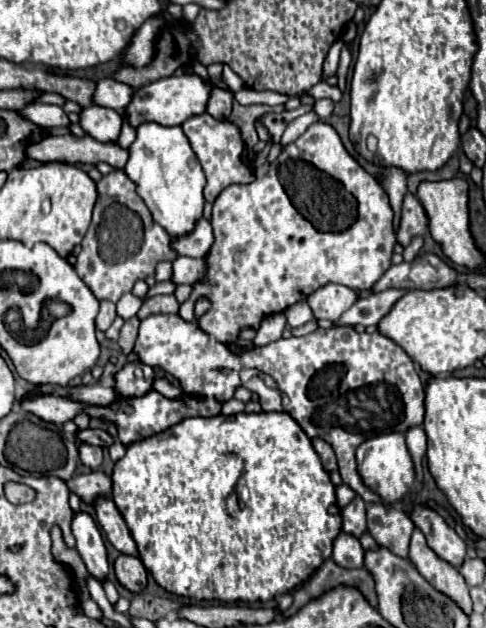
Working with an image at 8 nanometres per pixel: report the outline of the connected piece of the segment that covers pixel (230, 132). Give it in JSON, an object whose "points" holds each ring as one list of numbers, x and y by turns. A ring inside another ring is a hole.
{"points":[[203,113,197,117,191,117,183,125,183,133,187,135,197,159,203,165,203,173,207,177,205,185,205,199,209,203,215,201,215,197,229,185,233,183,251,183,255,179,253,171,241,161,241,151,243,151,243,139,239,135,239,129,231,121,219,121,213,119,211,115]]}

